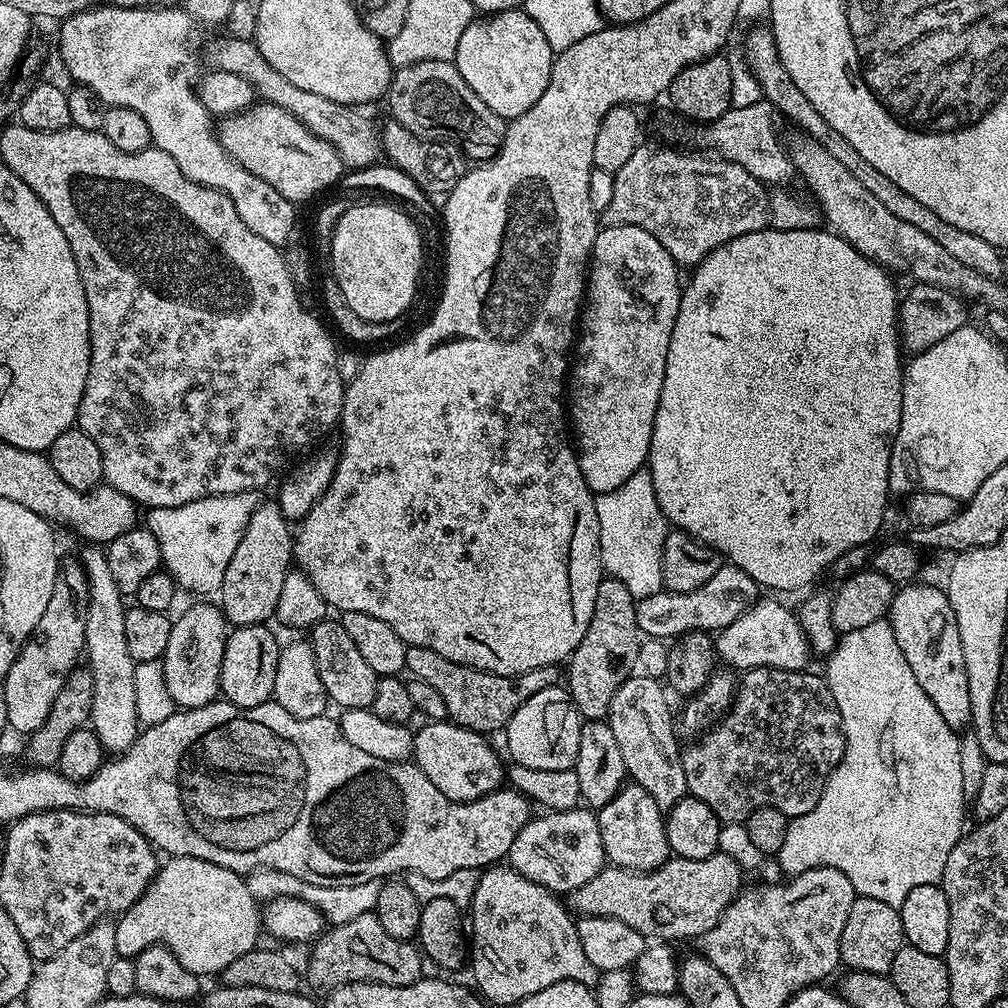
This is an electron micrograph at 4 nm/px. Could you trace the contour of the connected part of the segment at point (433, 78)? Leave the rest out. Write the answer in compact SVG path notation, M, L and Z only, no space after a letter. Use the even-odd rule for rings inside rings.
M427 60L395 69L386 93L387 100L391 119L428 140L459 144L469 161L491 160L500 153L506 121L466 86L466 78L462 78L453 61Z

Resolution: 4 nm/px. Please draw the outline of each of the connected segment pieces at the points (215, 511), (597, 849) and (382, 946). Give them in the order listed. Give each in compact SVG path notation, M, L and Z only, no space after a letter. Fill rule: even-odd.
M259 491L239 492L238 494L198 498L194 502L186 502L182 506L154 508L147 513L146 526L158 542L163 567L181 589L189 588L192 592L219 593L222 578L226 578L226 566L230 562L230 558L234 558L234 550L238 550L238 542L242 542L246 522L250 522L254 510L260 503L262 503L262 496Z
M581 806L533 815L526 826L518 830L518 838L514 838L514 846L510 846L506 860L515 872L522 874L522 878L530 878L530 882L538 882L551 892L567 894L578 890L578 886L590 882L590 878L606 867L602 830L596 812Z
M375 911L358 914L358 918L350 918L350 922L329 927L311 948L306 980L314 987L321 988L324 994L354 982L410 986L422 976L421 949L415 943L390 938L390 934L382 930L382 922L378 922Z

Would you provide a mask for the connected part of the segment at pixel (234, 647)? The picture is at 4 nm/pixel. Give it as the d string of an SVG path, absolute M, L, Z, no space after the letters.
M267 623L241 624L229 631L228 641L224 643L220 692L223 699L239 708L253 708L272 700L274 674L278 674L278 658L282 644L281 641L276 641L275 634L268 627Z

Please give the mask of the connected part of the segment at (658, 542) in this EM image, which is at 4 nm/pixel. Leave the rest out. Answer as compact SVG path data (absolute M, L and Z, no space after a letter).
M640 469L616 490L597 493L595 497L600 563L605 573L622 582L636 599L660 592L664 583L662 554L670 526L658 506L651 471Z

